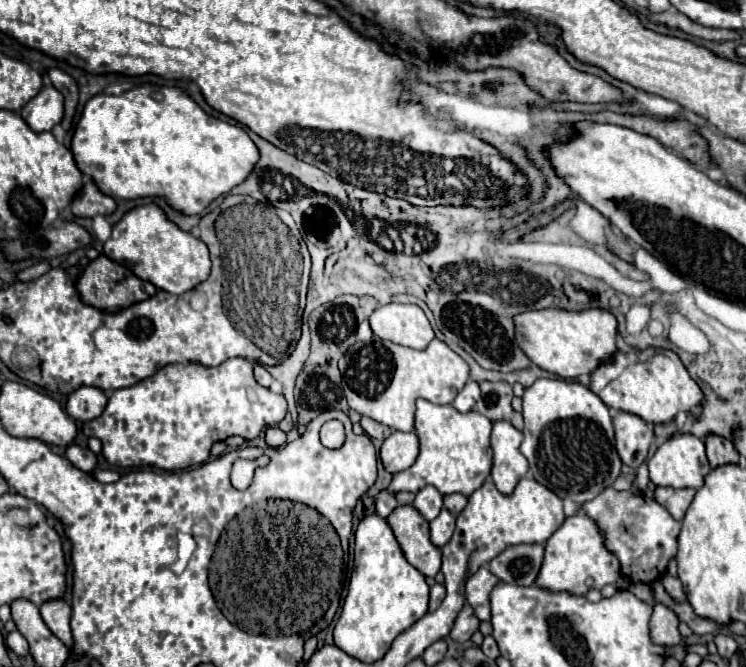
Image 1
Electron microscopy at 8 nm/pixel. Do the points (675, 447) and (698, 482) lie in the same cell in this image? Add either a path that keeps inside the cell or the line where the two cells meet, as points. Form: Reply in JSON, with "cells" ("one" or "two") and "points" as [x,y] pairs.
{"cells":"one","points":[[688,474]]}

